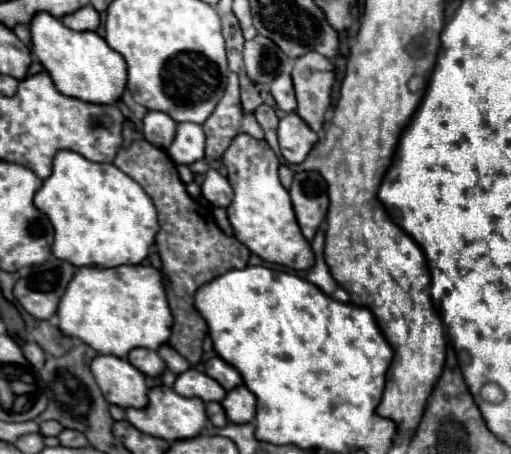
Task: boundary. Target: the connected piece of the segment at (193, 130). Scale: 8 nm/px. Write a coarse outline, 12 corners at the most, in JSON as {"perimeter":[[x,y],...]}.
{"perimeter":[[180,123],[168,155],[176,165],[204,157],[204,131]]}

